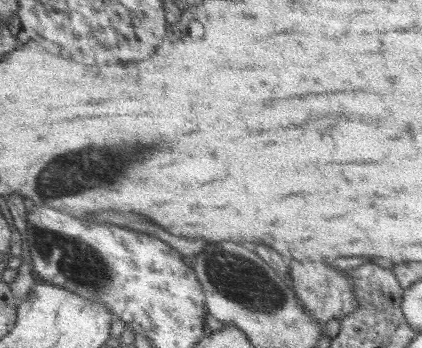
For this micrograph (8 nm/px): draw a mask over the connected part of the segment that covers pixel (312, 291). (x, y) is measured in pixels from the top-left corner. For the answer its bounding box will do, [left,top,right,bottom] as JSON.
[289,260,360,326]

